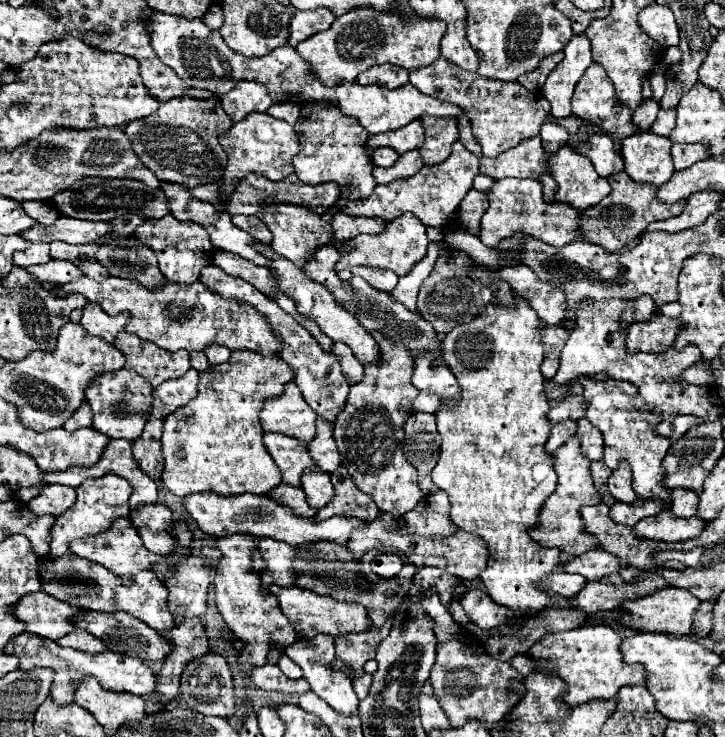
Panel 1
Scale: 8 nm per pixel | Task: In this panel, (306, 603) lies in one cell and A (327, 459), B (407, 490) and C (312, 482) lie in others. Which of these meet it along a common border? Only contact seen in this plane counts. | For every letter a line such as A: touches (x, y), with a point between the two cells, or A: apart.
A: apart
B: apart
C: apart

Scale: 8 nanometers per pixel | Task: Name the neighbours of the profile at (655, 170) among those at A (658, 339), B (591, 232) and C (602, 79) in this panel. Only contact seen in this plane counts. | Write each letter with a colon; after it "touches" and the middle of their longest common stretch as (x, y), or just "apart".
A: apart
B: touches (638, 182)
C: touches (628, 136)

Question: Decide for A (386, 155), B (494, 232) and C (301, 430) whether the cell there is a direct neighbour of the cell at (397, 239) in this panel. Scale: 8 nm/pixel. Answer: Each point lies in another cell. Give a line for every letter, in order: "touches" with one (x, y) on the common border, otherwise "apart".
A: apart
B: apart
C: apart

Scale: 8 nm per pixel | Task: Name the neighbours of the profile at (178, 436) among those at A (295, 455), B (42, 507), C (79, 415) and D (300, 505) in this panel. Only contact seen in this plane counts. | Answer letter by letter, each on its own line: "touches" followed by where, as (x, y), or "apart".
A: touches (271, 457)
B: apart
C: apart
D: touches (273, 487)

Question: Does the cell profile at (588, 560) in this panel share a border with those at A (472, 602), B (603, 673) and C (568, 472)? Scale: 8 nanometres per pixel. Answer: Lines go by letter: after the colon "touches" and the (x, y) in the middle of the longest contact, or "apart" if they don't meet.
A: apart
B: apart
C: touches (583, 551)

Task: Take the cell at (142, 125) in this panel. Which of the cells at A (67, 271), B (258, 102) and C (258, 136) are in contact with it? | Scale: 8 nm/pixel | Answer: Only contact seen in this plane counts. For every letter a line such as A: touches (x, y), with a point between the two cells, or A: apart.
A: apart
B: touches (224, 110)
C: touches (223, 148)

